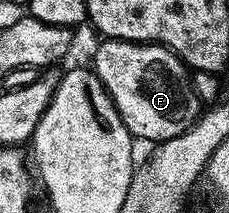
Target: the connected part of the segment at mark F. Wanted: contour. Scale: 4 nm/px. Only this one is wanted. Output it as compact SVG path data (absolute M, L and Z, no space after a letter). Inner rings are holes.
M103 38L101 42L94 51L94 76L110 94L135 140L151 139L154 145L165 143L195 123L200 114L198 95L186 76L186 64L173 51L158 43L132 43L128 39Z

